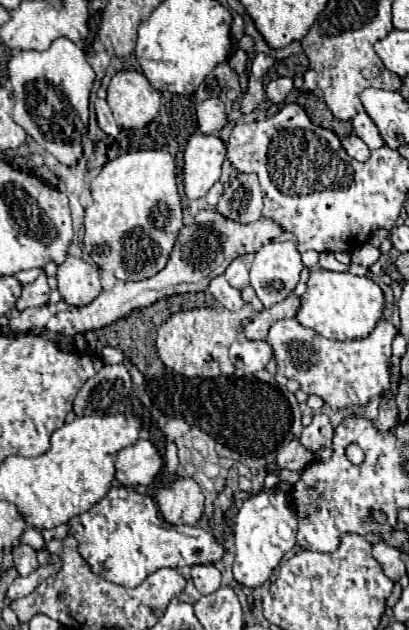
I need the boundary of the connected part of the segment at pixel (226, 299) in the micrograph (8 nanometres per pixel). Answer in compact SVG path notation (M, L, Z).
M224 275L214 277L214 279L210 281L208 291L214 295L214 299L216 299L216 301L218 301L222 307L226 307L228 310L240 310L240 307L243 307L245 304L241 297L240 290L230 287L230 285L226 283Z

